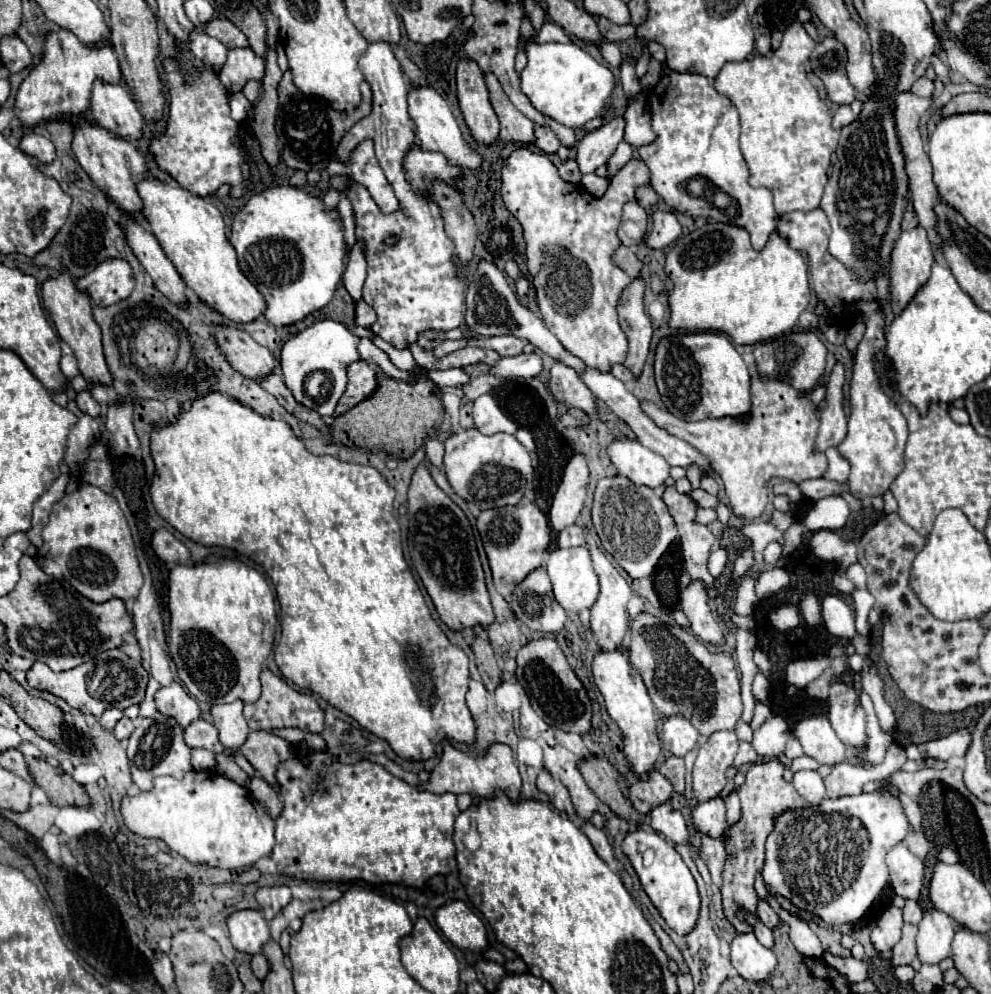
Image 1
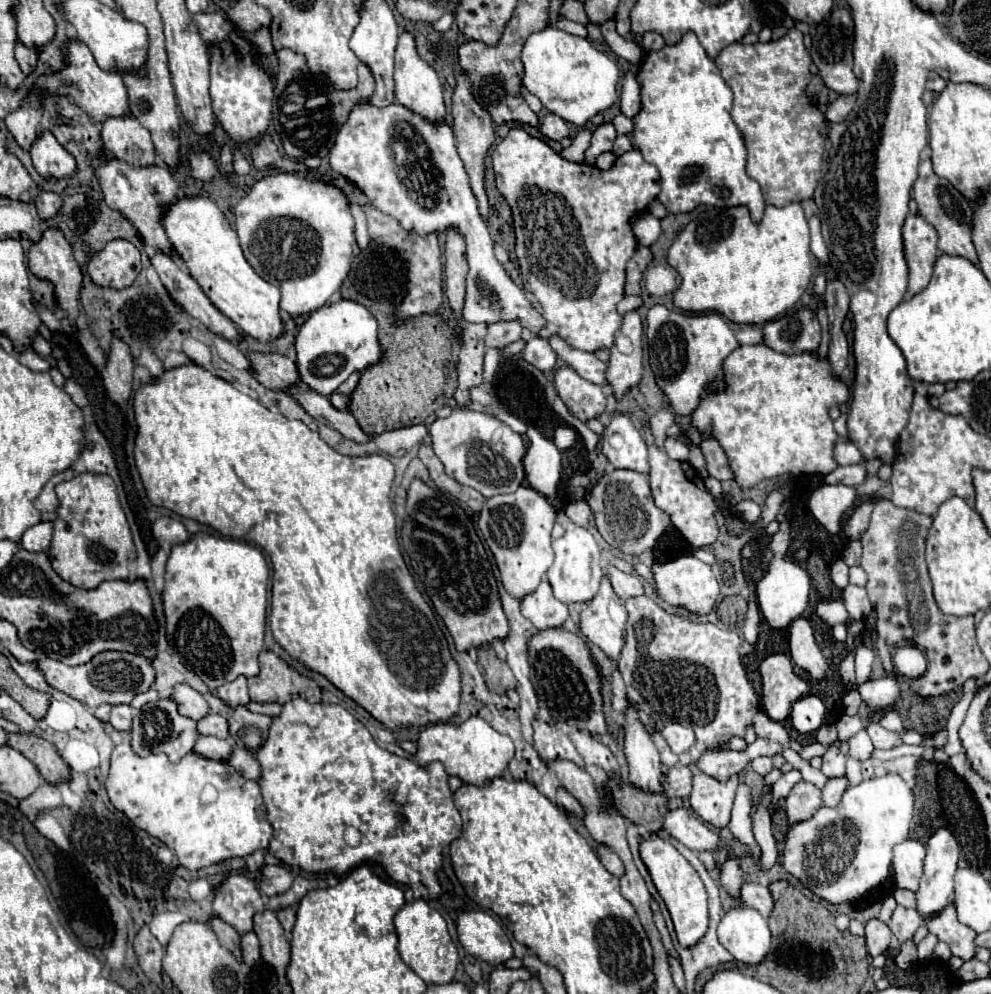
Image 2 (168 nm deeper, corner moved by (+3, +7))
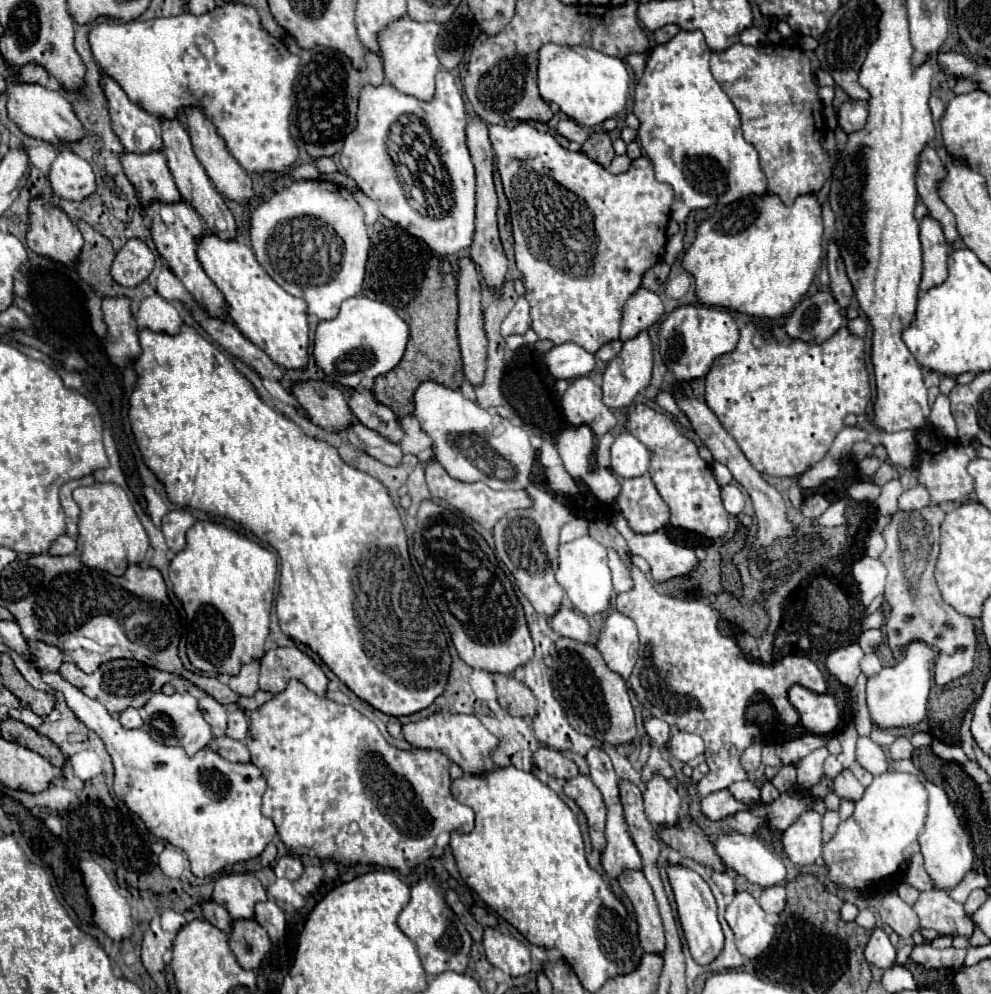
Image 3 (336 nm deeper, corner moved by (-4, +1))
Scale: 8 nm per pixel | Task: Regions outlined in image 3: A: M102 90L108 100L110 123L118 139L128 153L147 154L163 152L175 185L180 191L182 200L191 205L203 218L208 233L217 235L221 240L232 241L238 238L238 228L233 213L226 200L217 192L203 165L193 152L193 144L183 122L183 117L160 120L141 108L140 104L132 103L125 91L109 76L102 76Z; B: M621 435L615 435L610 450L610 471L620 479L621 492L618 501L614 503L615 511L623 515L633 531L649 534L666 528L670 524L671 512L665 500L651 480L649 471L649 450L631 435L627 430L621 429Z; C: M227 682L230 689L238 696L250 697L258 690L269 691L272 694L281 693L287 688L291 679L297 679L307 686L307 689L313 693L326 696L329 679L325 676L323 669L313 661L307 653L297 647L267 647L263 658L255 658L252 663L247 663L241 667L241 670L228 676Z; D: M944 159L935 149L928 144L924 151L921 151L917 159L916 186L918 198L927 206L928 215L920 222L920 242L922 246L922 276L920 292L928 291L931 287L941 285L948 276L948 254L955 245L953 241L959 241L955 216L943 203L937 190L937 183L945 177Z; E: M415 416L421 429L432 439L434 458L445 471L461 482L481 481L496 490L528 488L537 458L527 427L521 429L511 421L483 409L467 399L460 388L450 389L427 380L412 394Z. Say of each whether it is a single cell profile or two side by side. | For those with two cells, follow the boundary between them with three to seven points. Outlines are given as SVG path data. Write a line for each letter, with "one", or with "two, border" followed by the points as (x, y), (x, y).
A: two, border (161, 120), (161, 136), (162, 151)
B: two, border (647, 473), (628, 478), (622, 477), (620, 479)
C: two, border (260, 658), (257, 680), (259, 689)
D: two, border (928, 215), (930, 214), (941, 225), (946, 240), (952, 245)
E: one

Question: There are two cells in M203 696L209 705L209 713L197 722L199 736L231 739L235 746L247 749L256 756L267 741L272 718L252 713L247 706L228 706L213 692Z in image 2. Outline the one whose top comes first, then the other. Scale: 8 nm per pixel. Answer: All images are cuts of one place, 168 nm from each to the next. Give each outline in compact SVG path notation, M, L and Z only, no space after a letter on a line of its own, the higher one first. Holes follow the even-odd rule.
M208 692L203 696L209 705L209 712L217 713L225 718L233 744L247 749L249 753L256 756L260 747L267 741L272 718L252 713L247 706L228 706L213 692Z
M209 712L202 720L198 720L196 726L199 736L212 736L220 739L230 739L229 726L225 718L217 713Z

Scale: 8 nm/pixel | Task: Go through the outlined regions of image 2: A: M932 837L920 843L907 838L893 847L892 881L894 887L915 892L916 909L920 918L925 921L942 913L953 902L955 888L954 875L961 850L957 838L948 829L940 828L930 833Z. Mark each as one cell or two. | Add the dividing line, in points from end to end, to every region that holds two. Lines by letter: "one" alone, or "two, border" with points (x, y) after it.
A: two, border (925, 842), (926, 852), (922, 860), (922, 873), (916, 892)

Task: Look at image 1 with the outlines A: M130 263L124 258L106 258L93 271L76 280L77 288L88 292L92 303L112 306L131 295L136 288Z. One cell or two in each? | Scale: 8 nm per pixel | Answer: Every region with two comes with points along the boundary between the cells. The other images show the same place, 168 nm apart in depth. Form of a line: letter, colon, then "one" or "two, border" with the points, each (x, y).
A: one

